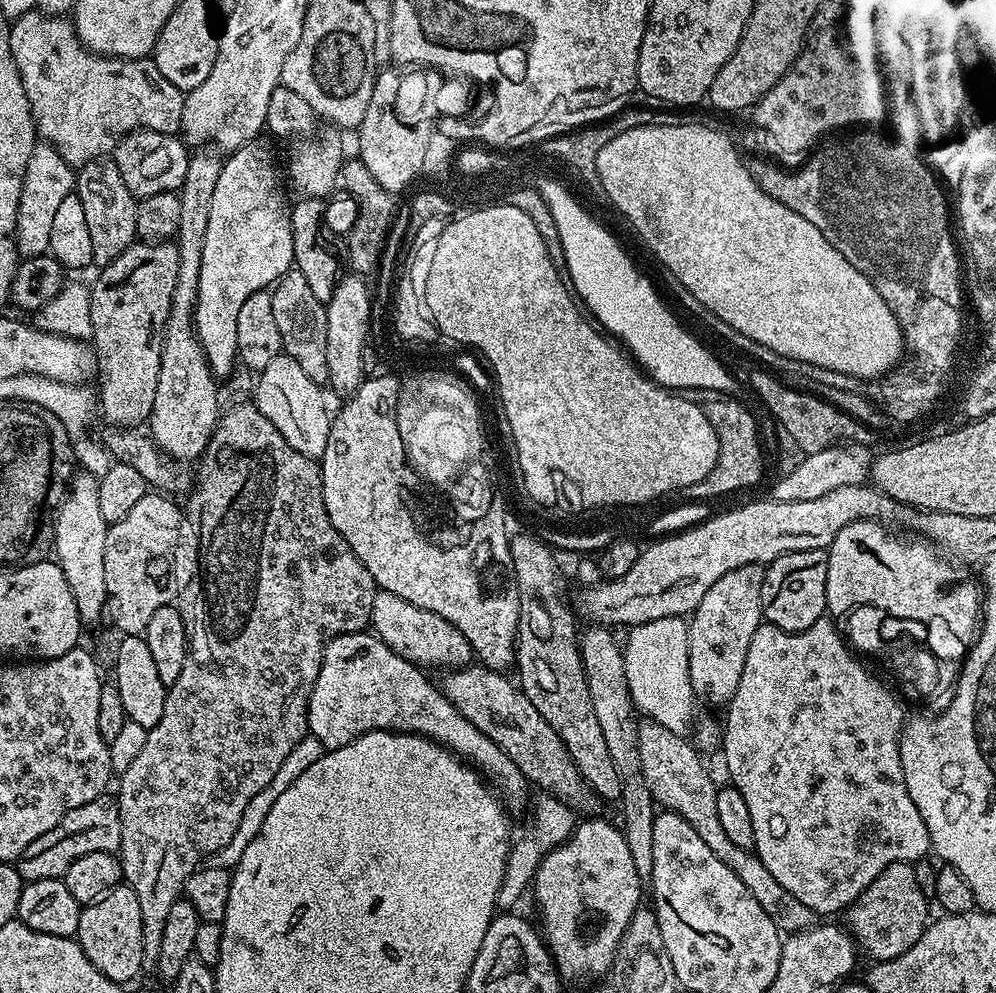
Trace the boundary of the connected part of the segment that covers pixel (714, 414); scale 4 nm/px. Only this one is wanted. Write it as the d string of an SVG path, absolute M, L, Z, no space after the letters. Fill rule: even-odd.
M712 398L709 404L703 405L706 418L710 418L710 426L714 426L714 434L718 434L718 462L702 482L694 486L686 486L678 494L679 499L684 502L708 502L711 496L728 496L731 492L740 492L743 488L752 488L760 480L764 472L764 460L760 457L760 432L756 429L756 420L752 412L744 404L732 400L736 398Z

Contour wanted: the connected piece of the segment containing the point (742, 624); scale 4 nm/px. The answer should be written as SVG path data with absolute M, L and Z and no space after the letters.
M758 564L740 566L722 574L702 602L691 612L688 620L688 653L690 654L690 682L692 695L697 701L727 705L738 682L742 679L742 666L746 666L746 650L750 638L762 622L762 582L764 568Z

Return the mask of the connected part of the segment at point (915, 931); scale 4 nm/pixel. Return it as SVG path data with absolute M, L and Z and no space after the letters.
M894 862L886 866L886 870L882 870L882 874L878 874L878 878L870 882L870 886L866 886L866 890L862 890L853 904L848 905L846 928L863 955L865 952L866 955L873 956L871 959L876 962L893 960L906 954L906 950L910 950L910 946L918 942L930 920L928 904L929 897L922 894L918 878L914 878L913 865Z

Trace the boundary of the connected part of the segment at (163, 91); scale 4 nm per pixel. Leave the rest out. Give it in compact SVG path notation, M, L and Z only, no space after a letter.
M35 10L11 21L8 41L14 66L18 68L22 80L22 90L26 92L30 104L37 137L52 146L73 169L78 170L92 160L107 157L120 139L140 128L162 134L180 132L185 93L174 86L174 82L166 82L166 78L162 78L162 70L158 70L155 60L122 60L115 56L97 56L89 52L76 37L71 19L48 16L45 12Z

